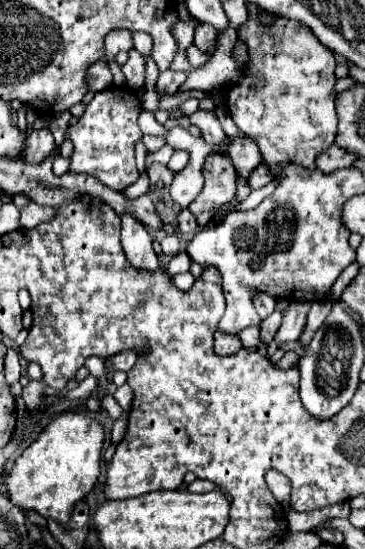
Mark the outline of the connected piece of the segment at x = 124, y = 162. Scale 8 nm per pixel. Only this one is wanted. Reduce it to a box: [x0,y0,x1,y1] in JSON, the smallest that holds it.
[68,86,142,192]

